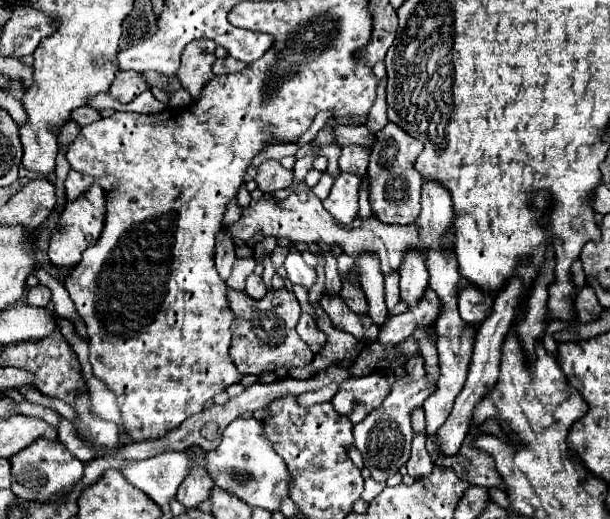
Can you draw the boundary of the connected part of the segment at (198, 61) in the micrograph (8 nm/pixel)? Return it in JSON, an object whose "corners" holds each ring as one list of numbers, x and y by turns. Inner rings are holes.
{"corners":[[193,40,185,46,177,78,193,98,199,98,203,86,213,78,211,72,213,62,215,62,215,42]]}

